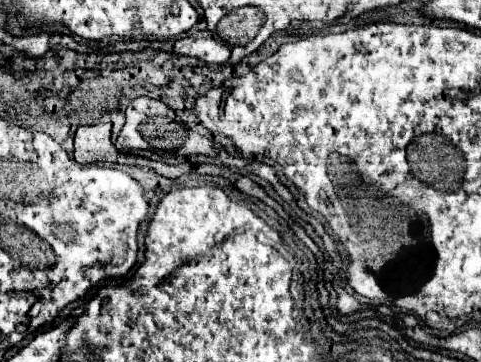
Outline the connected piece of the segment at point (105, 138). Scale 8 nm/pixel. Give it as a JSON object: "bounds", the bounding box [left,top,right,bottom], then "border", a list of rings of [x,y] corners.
{"bounds":[75,123,149,165],"border":[[[99,123],[79,127],[75,133],[75,161],[77,163],[125,163],[125,165],[149,165],[147,159],[137,155],[125,155],[111,143],[111,123]]]}

